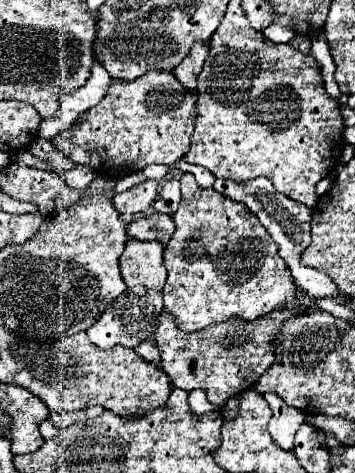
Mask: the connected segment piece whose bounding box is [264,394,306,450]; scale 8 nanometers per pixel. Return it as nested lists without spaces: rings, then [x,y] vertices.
[[[264,394],[270,410],[272,410],[272,438],[274,442],[284,448],[284,450],[292,450],[294,448],[294,434],[298,430],[298,426],[304,422],[304,412],[298,412],[294,408],[290,408],[288,404],[284,404],[278,396],[274,394]]]

